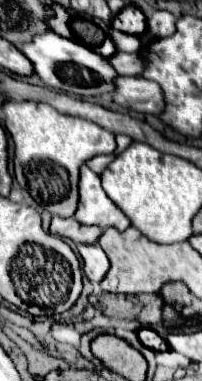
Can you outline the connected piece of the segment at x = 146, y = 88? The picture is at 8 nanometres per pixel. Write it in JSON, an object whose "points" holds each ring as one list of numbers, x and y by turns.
{"points":[[118,76,114,80,114,96,112,102,118,106,124,106,128,110,144,112,144,114,160,114,164,108,164,98,162,90,156,82,144,80,144,78,134,78,134,76]]}

